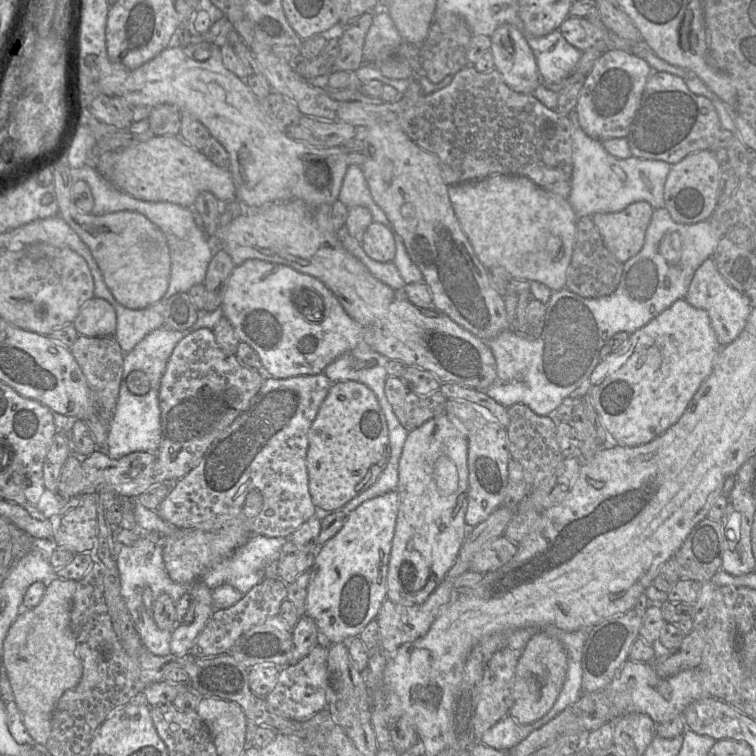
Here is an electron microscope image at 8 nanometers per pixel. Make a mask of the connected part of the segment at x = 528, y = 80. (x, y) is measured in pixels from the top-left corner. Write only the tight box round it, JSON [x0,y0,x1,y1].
[490,24,542,94]

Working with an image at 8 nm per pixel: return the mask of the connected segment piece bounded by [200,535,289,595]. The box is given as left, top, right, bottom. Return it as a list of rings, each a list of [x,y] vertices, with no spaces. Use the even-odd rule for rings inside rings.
[[[250,536],[248,541],[237,548],[233,554],[207,571],[200,579],[210,590],[223,584],[229,584],[245,595],[265,578],[275,578],[276,567],[281,549],[289,538]]]

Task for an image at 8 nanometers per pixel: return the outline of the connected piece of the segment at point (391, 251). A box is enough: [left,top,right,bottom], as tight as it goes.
[362,222,396,262]

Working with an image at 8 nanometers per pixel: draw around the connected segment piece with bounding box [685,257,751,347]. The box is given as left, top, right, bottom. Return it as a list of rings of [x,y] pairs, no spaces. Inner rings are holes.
[[[712,257],[706,259],[695,271],[685,299],[692,306],[708,313],[720,347],[730,344],[739,336],[751,312],[744,293],[732,287],[723,278]]]

